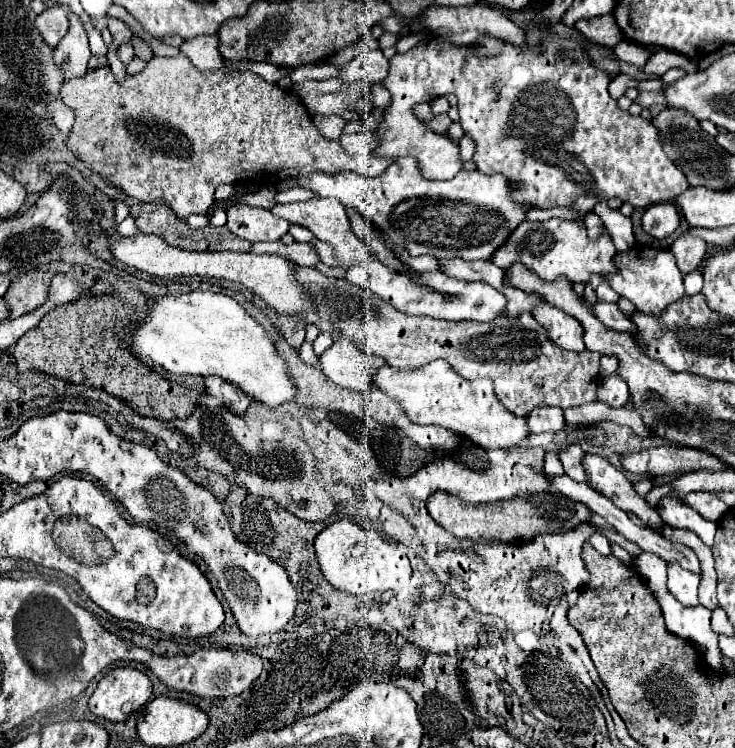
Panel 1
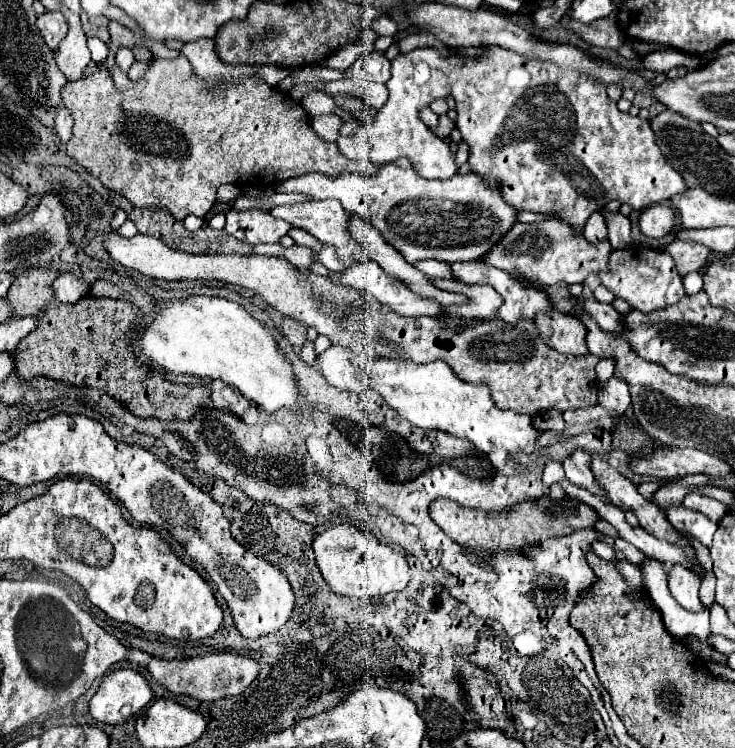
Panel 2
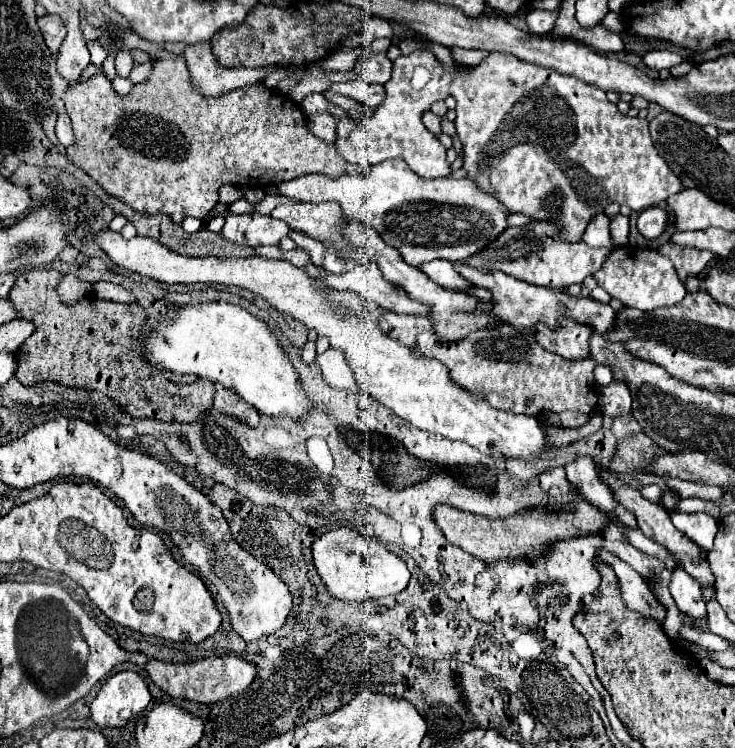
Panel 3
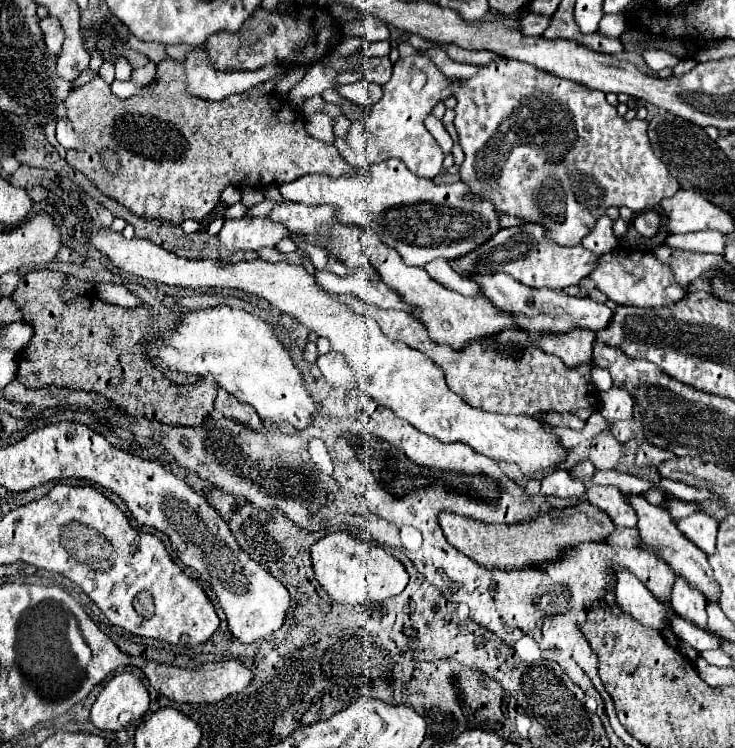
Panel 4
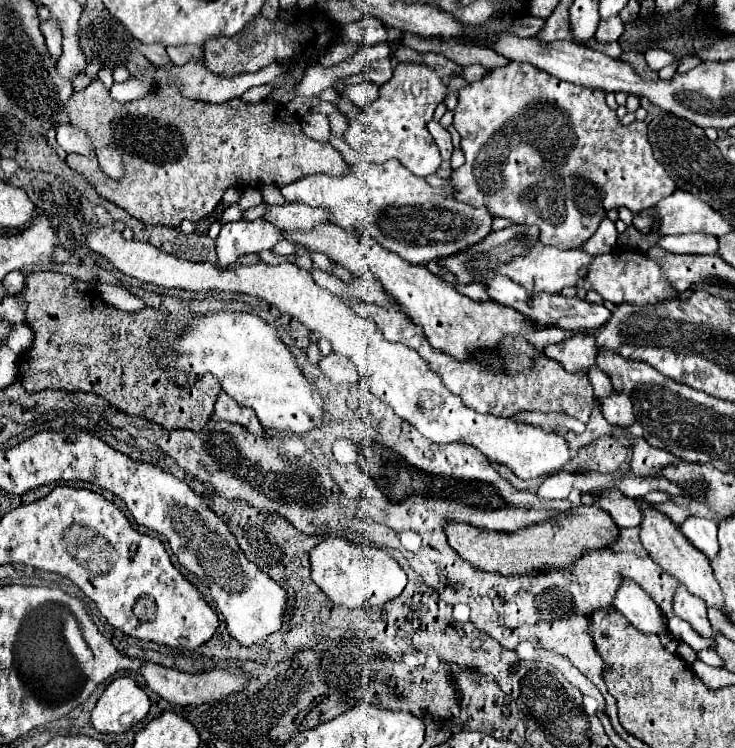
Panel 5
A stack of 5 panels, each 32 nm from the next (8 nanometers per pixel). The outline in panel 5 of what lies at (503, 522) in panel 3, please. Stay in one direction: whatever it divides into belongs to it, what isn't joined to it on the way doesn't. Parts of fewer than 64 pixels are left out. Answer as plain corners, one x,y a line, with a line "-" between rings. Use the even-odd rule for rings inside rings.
582,504
576,510
560,512
556,516
542,520
540,524
532,524
510,534
476,528
472,524
456,520
444,520
444,532
448,536
448,544
464,560
472,562
476,568
482,568
486,572
498,572
510,576
510,574
540,572
552,566
560,568
560,564
572,564
572,560
576,560
576,556
586,548
610,546
618,534
618,526
610,518
610,514
604,512
602,508

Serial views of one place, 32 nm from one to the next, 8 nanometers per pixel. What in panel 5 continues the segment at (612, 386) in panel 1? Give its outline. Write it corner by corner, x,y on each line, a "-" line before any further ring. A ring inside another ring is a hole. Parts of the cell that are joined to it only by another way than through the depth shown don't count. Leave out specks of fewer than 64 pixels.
614,390
610,396
600,400
600,408
604,418
612,426
632,426
634,424
634,414
632,414
632,400
624,394

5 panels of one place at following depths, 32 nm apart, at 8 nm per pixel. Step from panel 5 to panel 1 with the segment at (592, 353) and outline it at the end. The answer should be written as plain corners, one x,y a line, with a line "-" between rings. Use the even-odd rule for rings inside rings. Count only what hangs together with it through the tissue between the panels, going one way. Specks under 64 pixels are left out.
546,300
534,306
532,314
540,324
544,324
544,328
548,328
548,334
556,344
560,344
560,348
568,348
576,352
584,350
584,340
582,340
584,330
580,328
580,322
574,316
548,304

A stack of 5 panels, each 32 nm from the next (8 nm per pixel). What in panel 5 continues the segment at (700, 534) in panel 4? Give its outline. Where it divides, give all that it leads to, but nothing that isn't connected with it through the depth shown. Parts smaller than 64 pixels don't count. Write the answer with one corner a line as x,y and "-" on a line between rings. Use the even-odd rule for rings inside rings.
688,516
678,528
682,528
682,534
688,536
688,540
692,540
692,544
696,544
696,548
700,548
700,552
704,552
708,558
716,556
716,552
718,552
718,544
716,544
718,524
714,520

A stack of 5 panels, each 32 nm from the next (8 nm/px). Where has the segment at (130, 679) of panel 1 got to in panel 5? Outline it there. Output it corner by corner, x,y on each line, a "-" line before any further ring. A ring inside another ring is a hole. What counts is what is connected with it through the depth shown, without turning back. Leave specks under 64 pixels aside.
130,676
114,678
98,698
92,710
92,726
98,732
126,732
144,720
150,710
150,698

